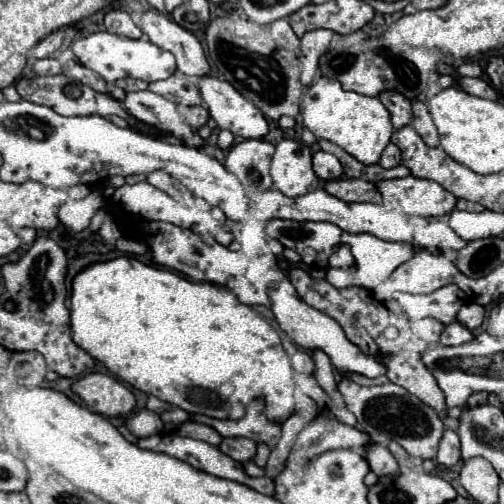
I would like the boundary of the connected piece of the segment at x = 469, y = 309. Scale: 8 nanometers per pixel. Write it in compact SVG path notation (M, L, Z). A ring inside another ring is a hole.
M469 303L469 305L463 305L463 309L459 311L459 321L467 327L467 329L477 329L481 327L483 323L483 317L485 317L485 309L477 303Z

